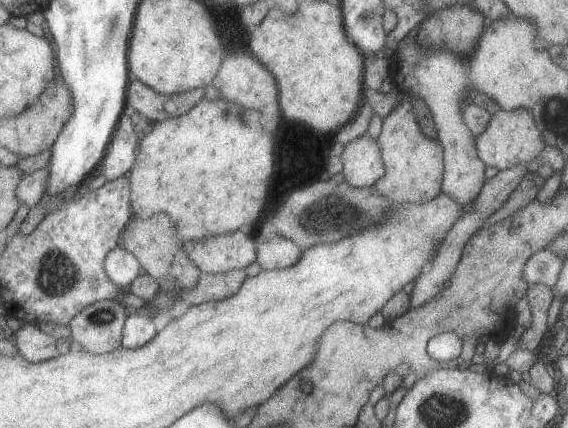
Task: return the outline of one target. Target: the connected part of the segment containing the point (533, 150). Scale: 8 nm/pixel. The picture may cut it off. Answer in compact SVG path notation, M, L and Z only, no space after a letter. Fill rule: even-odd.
M501 109L495 112L491 115L489 126L485 132L481 132L475 137L475 150L477 150L477 156L481 158L481 162L486 167L497 168L499 171L519 164L531 163L545 147L543 133L540 131L535 116L525 109L511 110L510 112Z

